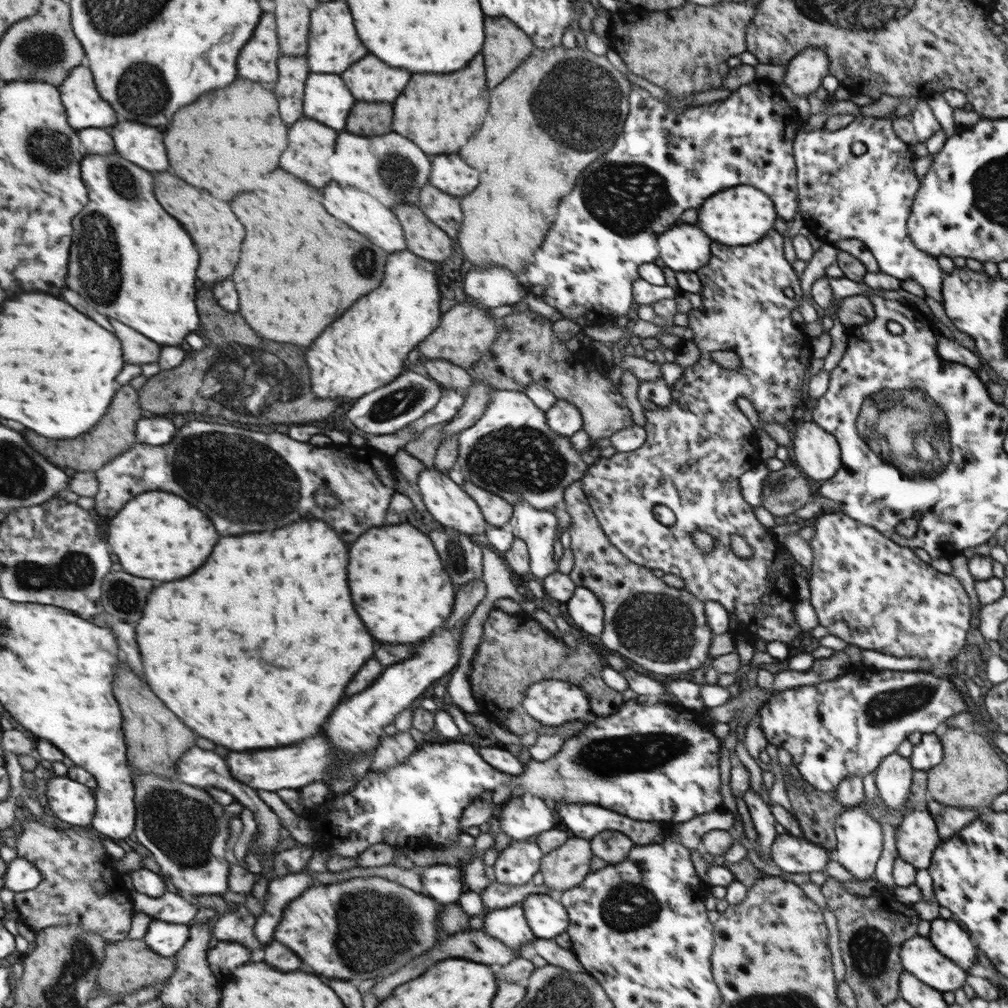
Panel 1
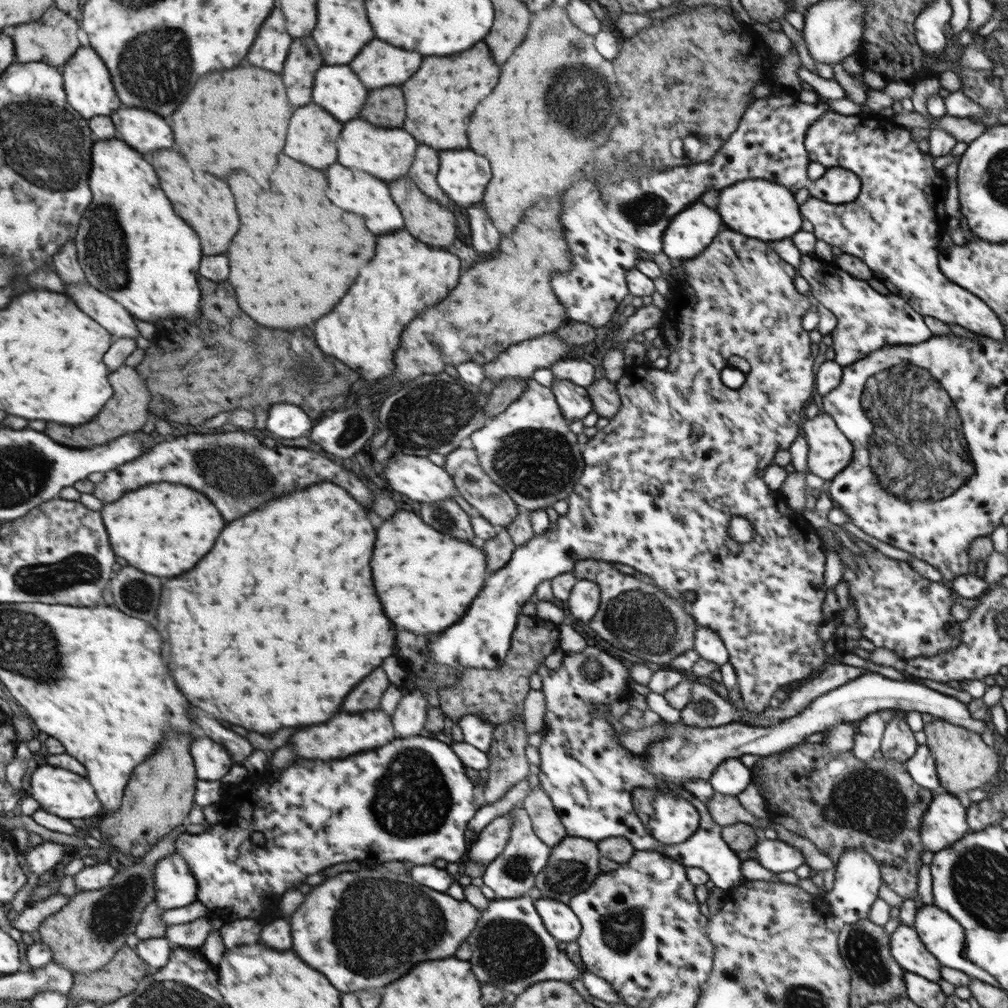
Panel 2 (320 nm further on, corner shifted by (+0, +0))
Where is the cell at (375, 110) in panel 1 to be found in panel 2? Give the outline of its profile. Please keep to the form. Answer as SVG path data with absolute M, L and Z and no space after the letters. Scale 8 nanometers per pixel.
M399 88L371 90L371 100L363 108L363 119L383 128L401 128L405 118L405 102Z

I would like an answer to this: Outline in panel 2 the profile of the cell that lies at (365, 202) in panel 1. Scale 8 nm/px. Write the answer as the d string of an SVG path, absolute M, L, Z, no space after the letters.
M333 164L327 174L331 180L331 192L329 192L331 200L335 200L335 204L339 204L345 210L351 210L357 216L363 216L363 220L367 220L367 228L371 228L375 236L405 228L405 220L390 197L387 182L369 176L365 172L345 168L341 164Z

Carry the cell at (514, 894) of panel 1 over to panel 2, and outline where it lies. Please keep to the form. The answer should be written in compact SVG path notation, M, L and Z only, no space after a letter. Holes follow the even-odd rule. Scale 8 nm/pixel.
M349 870L317 886L309 894L309 900L293 914L293 948L307 964L319 968L341 992L379 988L407 974L411 962L417 964L453 956L461 944L457 940L465 941L477 926L479 914L482 912L467 901L453 900L407 876L381 870ZM319 910L331 914L315 914Z

